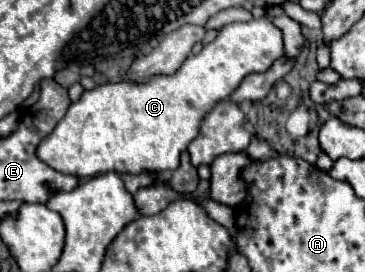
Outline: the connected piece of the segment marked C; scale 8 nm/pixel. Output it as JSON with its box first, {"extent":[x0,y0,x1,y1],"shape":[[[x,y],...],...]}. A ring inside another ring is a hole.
{"extent":[37,16,283,178],"shape":[[[269,16],[255,18],[251,22],[227,24],[213,42],[205,44],[199,54],[189,56],[175,74],[157,74],[143,84],[107,82],[95,86],[93,90],[85,90],[81,98],[67,108],[67,114],[55,130],[39,144],[37,156],[51,168],[79,178],[91,178],[105,172],[157,174],[163,170],[175,170],[181,152],[185,152],[189,142],[197,136],[199,124],[207,112],[217,102],[229,98],[247,74],[265,72],[279,56],[283,56],[283,34],[277,26],[273,26]]]}

